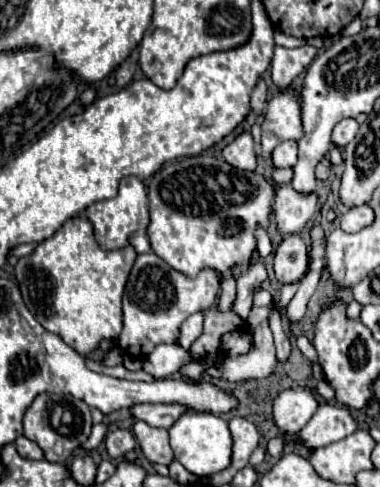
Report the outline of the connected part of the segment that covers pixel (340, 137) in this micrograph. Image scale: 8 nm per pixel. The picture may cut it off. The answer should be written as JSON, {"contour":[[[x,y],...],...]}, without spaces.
{"contour":[[[345,118],[333,128],[333,144],[345,146],[357,136],[357,132],[359,132],[359,122],[355,118]]]}

